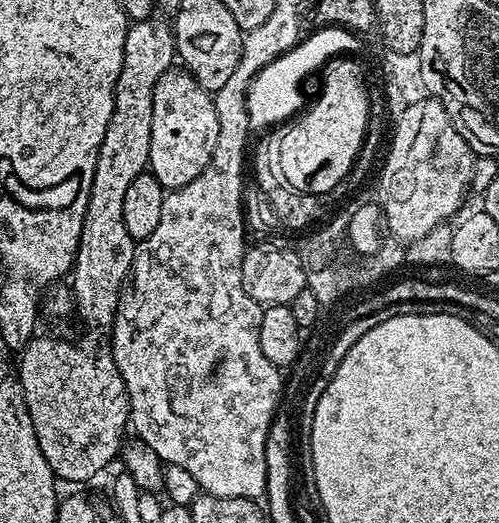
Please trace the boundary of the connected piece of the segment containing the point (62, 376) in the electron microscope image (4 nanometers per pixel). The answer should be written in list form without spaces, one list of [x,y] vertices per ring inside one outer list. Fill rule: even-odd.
[[[153,17],[129,26],[114,109],[98,153],[82,237],[70,272],[72,291],[76,294],[74,311],[76,307],[88,332],[81,343],[41,334],[33,337],[18,355],[20,384],[42,457],[46,457],[57,480],[63,482],[65,479],[68,483],[84,483],[94,478],[111,465],[115,455],[117,458],[121,454],[125,442],[124,427],[126,431],[130,423],[128,394],[112,356],[110,336],[120,292],[132,270],[137,240],[126,233],[122,201],[134,177],[145,174],[150,157],[154,85],[158,85],[158,77],[169,71],[176,58],[176,36],[169,20]]]

